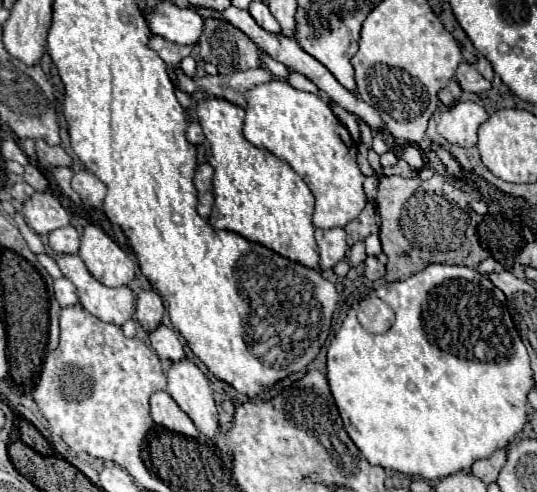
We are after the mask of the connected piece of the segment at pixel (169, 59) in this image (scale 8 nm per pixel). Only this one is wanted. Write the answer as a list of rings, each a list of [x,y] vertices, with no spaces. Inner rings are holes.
[[[153,36],[153,38],[149,40],[149,48],[153,48],[153,50],[167,62],[171,78],[173,78],[173,68],[177,68],[177,64],[179,64],[185,56],[189,56],[191,50],[193,50],[191,44],[189,44],[189,46],[173,44],[173,42],[167,42],[167,40],[159,38],[159,36]]]

